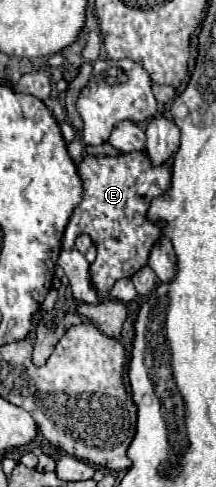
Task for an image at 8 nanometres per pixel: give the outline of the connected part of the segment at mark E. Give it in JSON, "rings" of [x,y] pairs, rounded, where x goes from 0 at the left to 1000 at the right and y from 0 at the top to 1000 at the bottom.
{"rings":[[[611,310],[556,314],[537,322],[398,318],[361,335],[361,359],[389,372],[389,405],[301,470],[282,511],[338,511],[352,489],[380,478],[426,487],[454,524],[417,544],[417,569],[435,593],[491,606],[546,573],[611,569],[685,540],[694,511],[741,487],[741,462],[694,458],[667,441],[694,425],[694,413],[778,392],[787,343],[778,335],[704,339],[667,310]]]}

